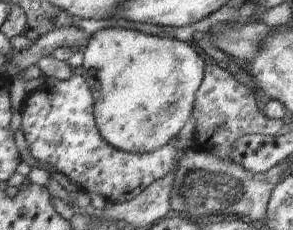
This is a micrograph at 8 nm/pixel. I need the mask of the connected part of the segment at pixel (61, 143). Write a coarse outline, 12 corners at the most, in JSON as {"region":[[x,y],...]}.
{"region":[[83,75],[23,100],[33,161],[111,203],[176,170],[185,149],[145,154],[99,134]]}

